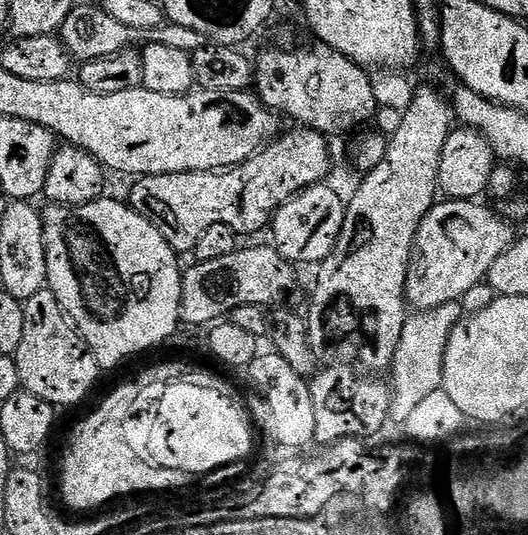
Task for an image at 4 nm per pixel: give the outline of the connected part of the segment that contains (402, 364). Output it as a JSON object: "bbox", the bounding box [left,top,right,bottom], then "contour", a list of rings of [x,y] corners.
{"bbox":[390,303,463,423],"contour":[[[451,303],[444,307],[418,311],[407,316],[392,366],[394,385],[392,384],[390,417],[398,420],[398,423],[405,423],[408,415],[412,415],[412,411],[424,399],[428,399],[428,395],[442,389],[442,368],[444,367],[446,344],[450,338],[450,330],[463,316],[462,307],[461,304]]]}

